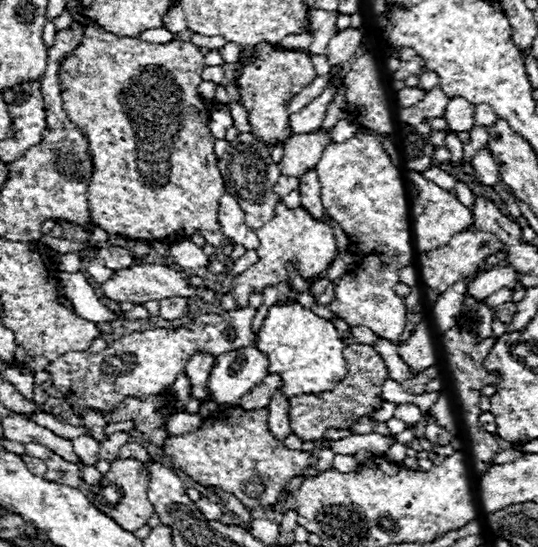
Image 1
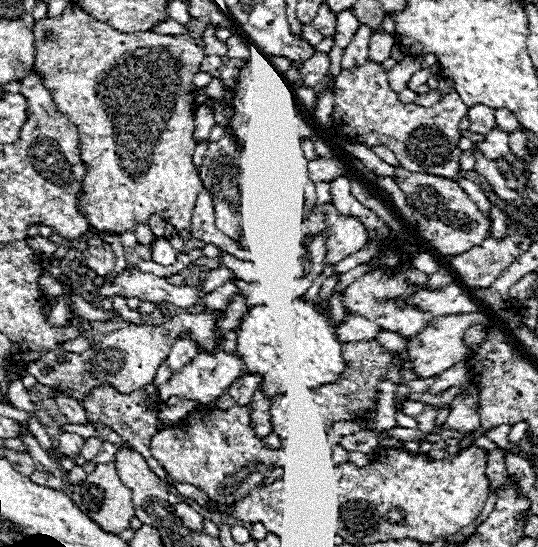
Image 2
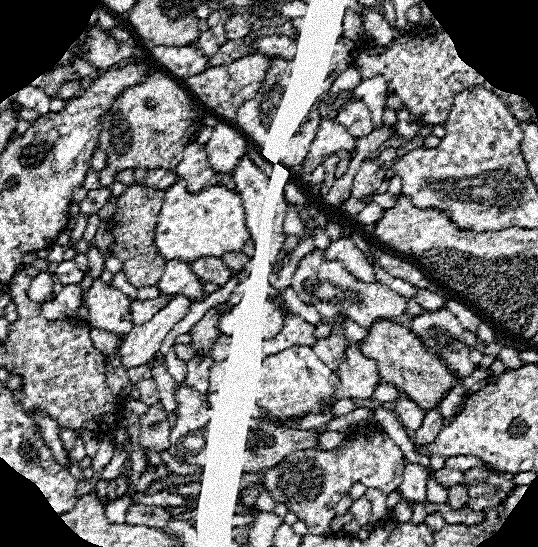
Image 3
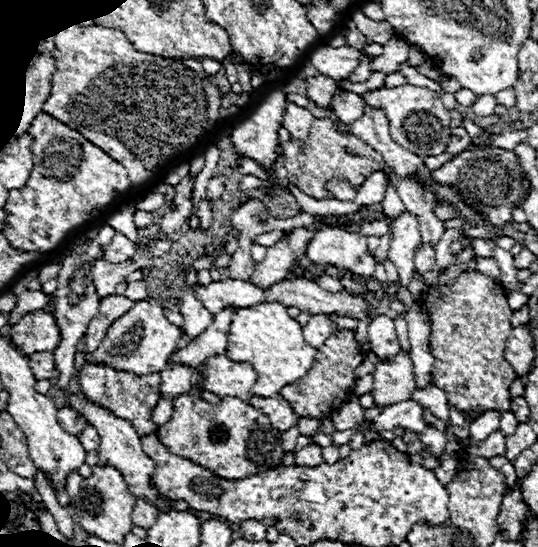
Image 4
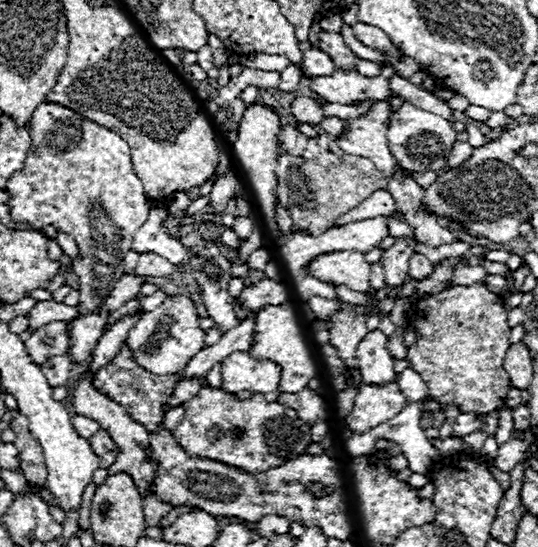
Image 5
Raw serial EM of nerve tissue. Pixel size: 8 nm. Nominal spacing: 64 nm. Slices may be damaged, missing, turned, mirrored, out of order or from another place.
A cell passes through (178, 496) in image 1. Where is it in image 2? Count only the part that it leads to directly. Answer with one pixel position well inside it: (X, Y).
(150, 495)

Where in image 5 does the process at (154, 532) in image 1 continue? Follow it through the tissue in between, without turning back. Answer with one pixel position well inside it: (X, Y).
(199, 529)

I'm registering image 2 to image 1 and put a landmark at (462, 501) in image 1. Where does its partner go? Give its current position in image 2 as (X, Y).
(469, 494)

